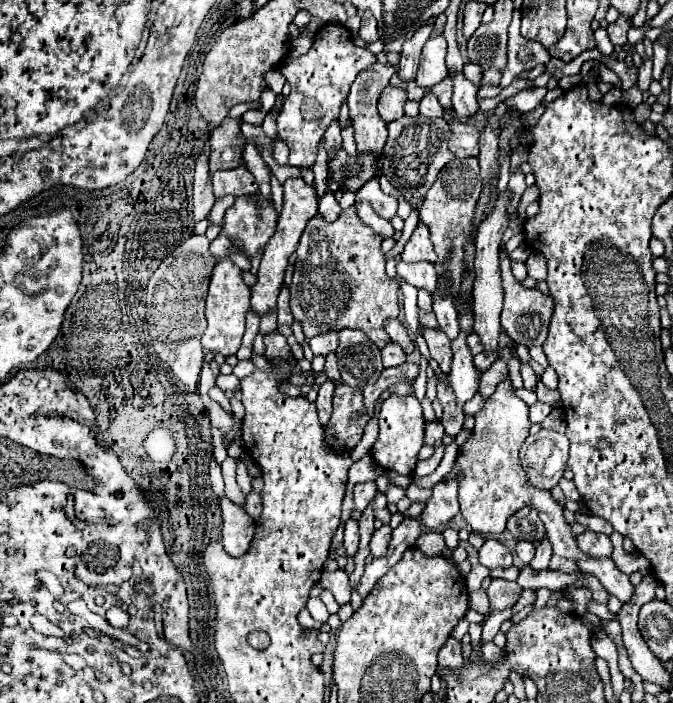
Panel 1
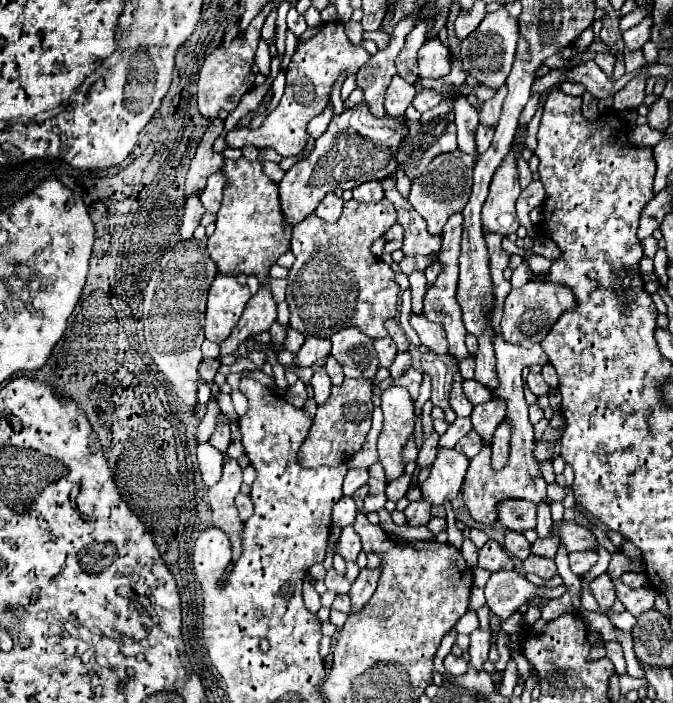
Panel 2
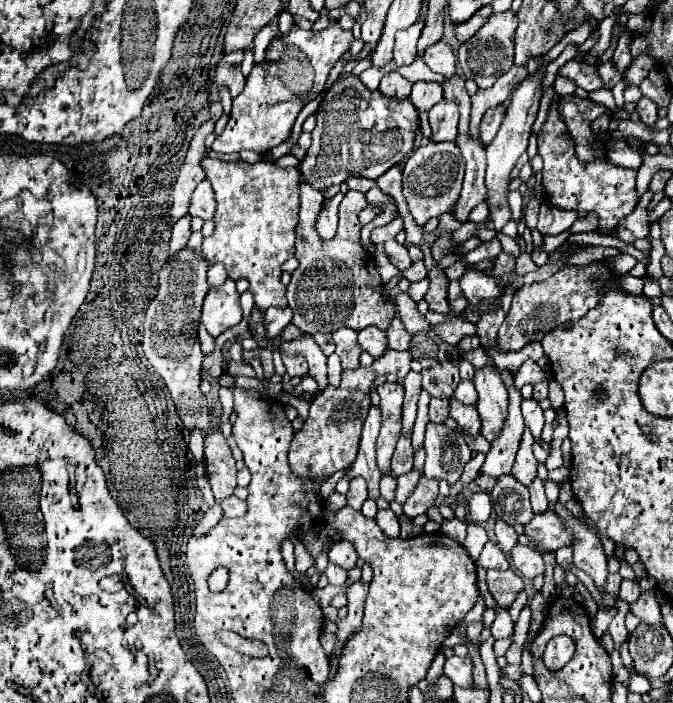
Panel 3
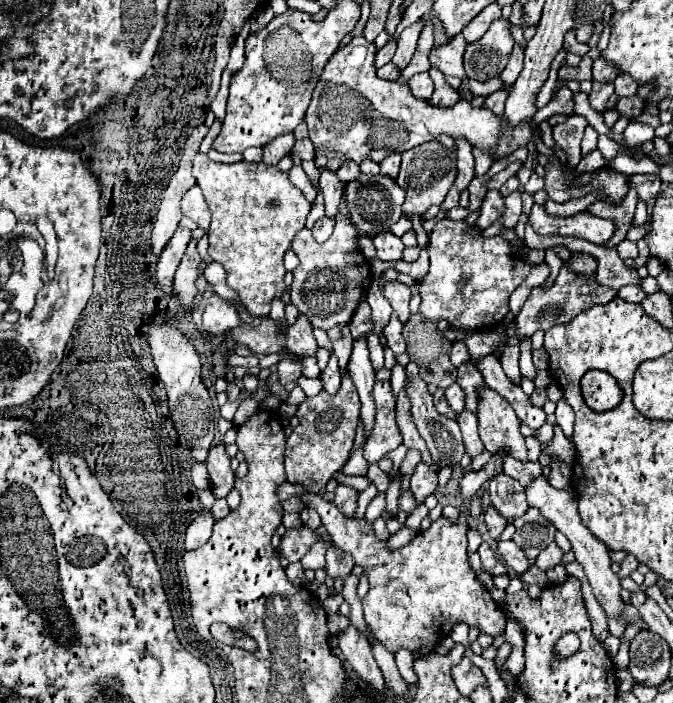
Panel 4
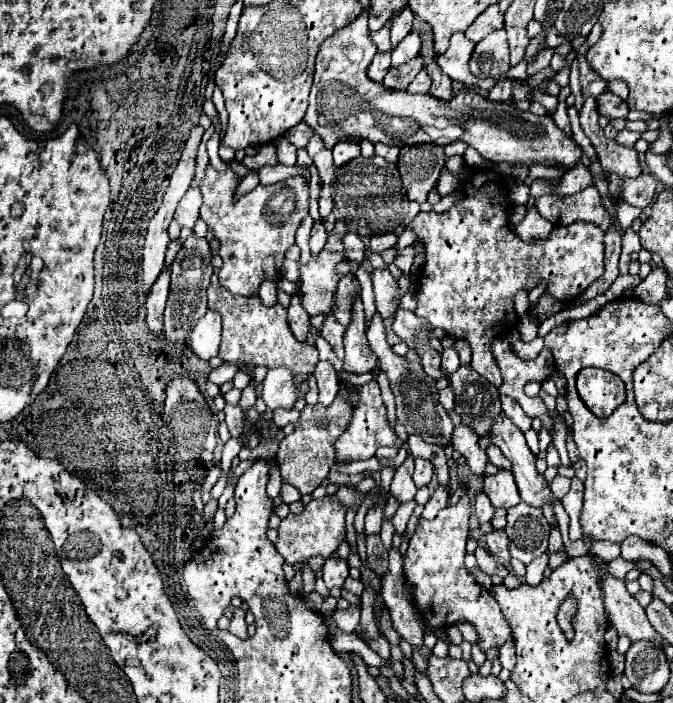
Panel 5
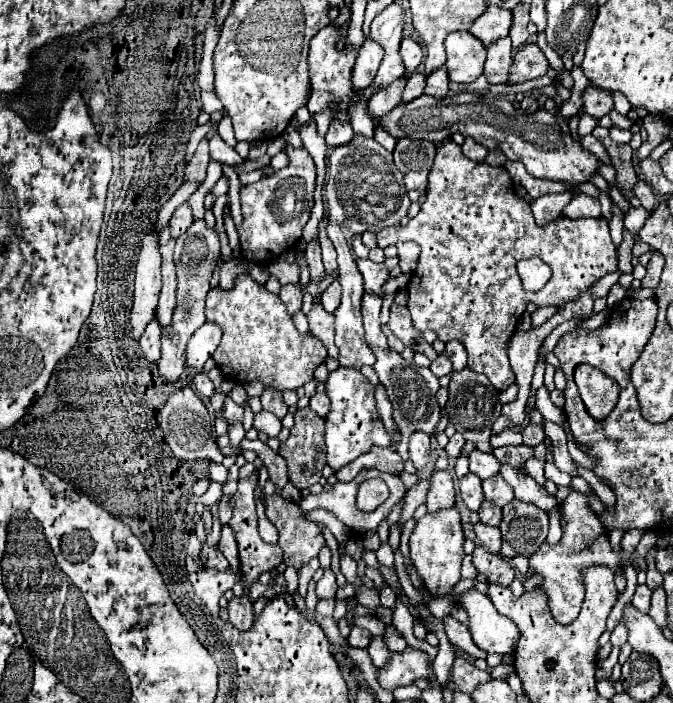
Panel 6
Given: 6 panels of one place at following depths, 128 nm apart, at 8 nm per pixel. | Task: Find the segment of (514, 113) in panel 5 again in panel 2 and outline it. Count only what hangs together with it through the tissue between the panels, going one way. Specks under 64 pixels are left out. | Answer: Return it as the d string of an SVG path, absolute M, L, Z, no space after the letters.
M364 102L354 108L344 108L334 116L328 130L316 140L308 158L296 162L280 180L280 204L288 224L296 224L312 214L318 202L334 188L352 190L368 180L382 180L396 172L396 152L408 136L408 126L402 116L372 116Z

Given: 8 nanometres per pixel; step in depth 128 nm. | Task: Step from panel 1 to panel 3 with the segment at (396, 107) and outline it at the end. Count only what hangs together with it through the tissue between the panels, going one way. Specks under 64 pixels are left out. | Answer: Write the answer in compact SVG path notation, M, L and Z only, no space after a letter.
M388 72L384 74L384 78L380 80L380 92L386 96L396 96L396 98L406 98L410 94L412 84L402 78L398 72Z

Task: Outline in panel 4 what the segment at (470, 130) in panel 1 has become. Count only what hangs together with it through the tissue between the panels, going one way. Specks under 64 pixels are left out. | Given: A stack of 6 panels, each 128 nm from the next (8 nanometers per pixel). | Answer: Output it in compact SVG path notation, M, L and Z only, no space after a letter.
M506 90L492 92L490 96L486 96L484 106L486 106L486 108L490 108L494 114L502 116L502 114L504 114L504 102L506 102L506 98L508 98L508 92L506 92Z

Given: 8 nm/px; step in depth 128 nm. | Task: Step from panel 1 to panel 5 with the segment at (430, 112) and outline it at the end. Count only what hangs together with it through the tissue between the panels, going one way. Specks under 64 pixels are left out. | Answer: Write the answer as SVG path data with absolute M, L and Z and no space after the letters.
M420 70L418 76L410 82L408 92L412 92L412 94L420 94L420 92L428 92L428 90L430 90L430 76L426 74L426 70Z

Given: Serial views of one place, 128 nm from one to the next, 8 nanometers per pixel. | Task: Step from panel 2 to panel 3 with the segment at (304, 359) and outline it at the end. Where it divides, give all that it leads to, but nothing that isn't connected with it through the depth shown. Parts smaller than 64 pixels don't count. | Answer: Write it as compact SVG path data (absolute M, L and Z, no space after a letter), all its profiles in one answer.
M284 356L282 360L284 360L288 376L306 376L308 374L308 364L306 364L306 360L302 356L296 356L296 358Z

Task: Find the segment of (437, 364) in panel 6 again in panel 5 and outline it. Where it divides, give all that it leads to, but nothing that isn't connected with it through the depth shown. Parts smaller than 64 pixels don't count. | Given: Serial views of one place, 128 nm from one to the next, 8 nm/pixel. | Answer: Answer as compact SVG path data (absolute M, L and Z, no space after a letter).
M446 348L446 350L442 352L442 366L440 366L440 368L444 368L444 374L450 376L452 372L456 372L458 366L460 366L460 360L458 360L456 350L454 350L454 348Z

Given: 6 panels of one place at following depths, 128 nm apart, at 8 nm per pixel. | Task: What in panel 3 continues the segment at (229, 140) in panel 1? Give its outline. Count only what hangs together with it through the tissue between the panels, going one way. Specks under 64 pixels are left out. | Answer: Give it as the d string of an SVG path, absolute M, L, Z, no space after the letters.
M204 122L198 132L194 134L186 160L180 166L180 174L176 178L176 184L172 188L172 204L170 204L170 224L176 224L182 216L188 214L188 204L194 188L204 180L204 170L200 168L200 160L206 156L204 138L214 130L214 122Z

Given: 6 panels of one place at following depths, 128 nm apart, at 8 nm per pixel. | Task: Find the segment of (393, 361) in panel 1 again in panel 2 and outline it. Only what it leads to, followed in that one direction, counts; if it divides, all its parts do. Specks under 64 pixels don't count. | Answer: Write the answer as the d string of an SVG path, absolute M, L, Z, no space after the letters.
M386 336L386 338L380 338L380 340L372 340L372 344L374 344L374 350L376 350L376 356L378 356L380 364L388 368L392 364L396 352L398 352L394 340L390 336Z

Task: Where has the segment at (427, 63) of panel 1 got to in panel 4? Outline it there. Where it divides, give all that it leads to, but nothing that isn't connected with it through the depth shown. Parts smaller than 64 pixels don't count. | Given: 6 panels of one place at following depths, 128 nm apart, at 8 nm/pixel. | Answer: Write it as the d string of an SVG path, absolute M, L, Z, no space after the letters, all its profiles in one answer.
M454 36L452 40L448 40L448 44L434 48L430 52L430 64L436 66L444 76L458 76L458 78L466 78L464 74L464 64L462 64L462 56L466 50L466 40L464 36Z

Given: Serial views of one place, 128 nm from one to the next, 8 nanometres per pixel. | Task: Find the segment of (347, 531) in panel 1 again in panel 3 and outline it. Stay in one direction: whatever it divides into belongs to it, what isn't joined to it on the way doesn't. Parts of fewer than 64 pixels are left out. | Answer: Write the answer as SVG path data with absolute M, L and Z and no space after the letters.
M340 540L340 542L336 542L336 544L330 548L328 560L330 560L332 564L344 568L344 570L350 570L350 568L356 566L356 560L358 560L358 558L356 558L356 552L354 552L352 544Z

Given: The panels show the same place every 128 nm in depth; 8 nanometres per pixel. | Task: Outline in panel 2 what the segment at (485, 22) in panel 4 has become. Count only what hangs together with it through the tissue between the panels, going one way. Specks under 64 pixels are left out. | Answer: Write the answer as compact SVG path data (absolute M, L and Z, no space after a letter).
M476 2L470 12L460 12L454 22L454 30L456 30L458 40L464 40L470 32L474 32L486 14L488 14L486 4L482 4L482 2Z

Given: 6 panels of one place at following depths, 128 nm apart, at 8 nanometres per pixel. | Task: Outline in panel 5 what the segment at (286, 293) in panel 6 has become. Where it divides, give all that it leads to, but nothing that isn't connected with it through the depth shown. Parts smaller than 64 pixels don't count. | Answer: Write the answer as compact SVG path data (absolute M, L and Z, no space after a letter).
M292 296L290 298L290 306L288 306L288 324L292 334L298 340L306 340L308 336L308 312L304 312L304 306L300 304L300 296Z

